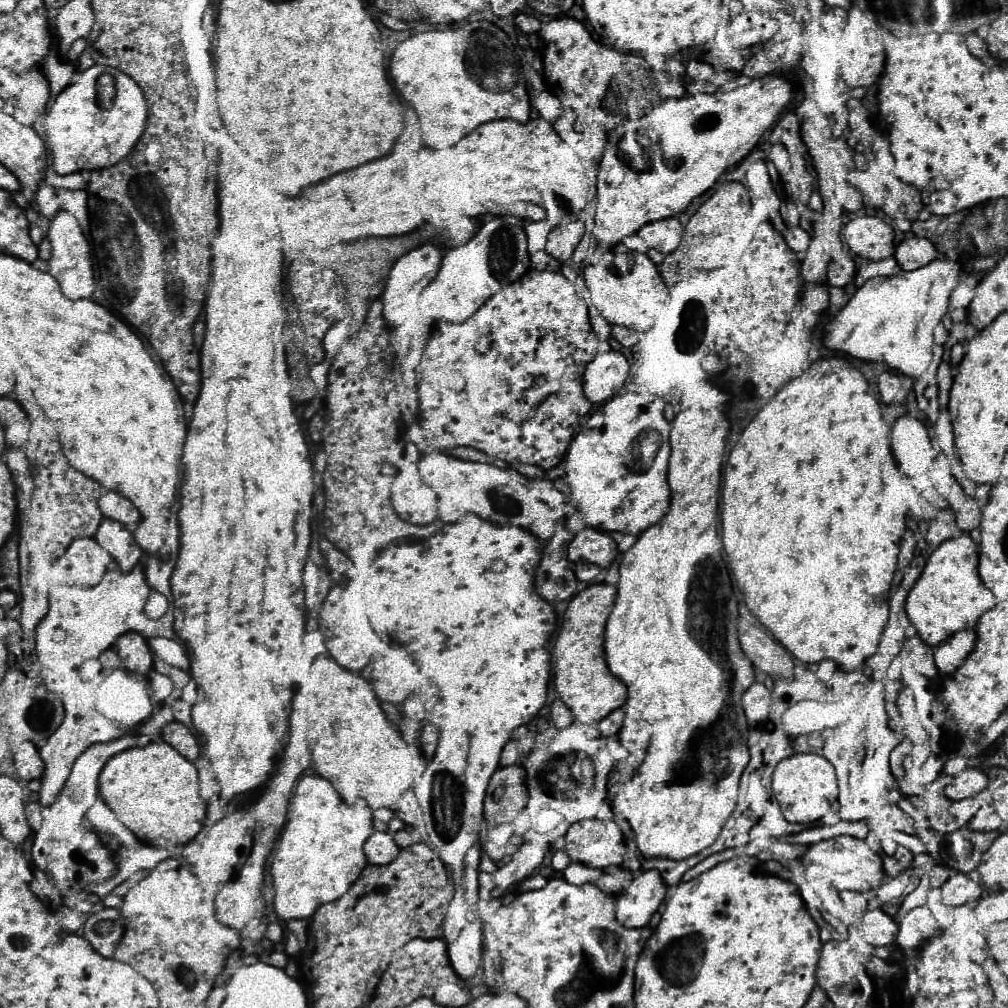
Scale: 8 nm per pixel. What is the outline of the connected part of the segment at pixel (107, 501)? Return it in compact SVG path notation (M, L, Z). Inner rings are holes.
M104 491L100 499L100 511L104 517L120 521L122 525L130 525L140 521L140 511L126 499L124 495L118 495L116 491Z

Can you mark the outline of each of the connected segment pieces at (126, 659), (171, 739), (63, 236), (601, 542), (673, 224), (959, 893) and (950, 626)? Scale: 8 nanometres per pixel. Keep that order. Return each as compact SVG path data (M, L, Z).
M136 631L124 633L116 641L116 649L124 669L140 675L148 675L154 669L154 653L150 651L148 639L144 639L140 633Z
M172 721L162 729L162 739L168 745L172 745L178 753L182 753L188 761L196 761L200 755L200 745L196 735L178 721Z
M58 211L54 219L50 221L48 233L46 233L50 245L52 245L52 259L50 259L50 275L60 283L62 293L66 299L84 299L92 297L94 291L94 281L92 281L92 265L90 265L90 253L88 253L88 243L80 233L78 221L66 213Z
M586 527L574 535L566 553L572 563L594 563L598 567L608 567L616 555L616 545L606 531Z
M676 217L646 223L638 231L638 237L644 239L648 247L654 247L664 255L672 253L680 245L682 235L684 235L684 229L682 229L682 225L680 225L680 221Z
M954 873L942 885L942 899L946 905L964 905L968 901L976 901L982 895L980 881L972 879L966 873Z
M960 535L938 545L928 557L922 575L906 597L906 613L920 639L932 647L944 643L954 631L974 627L980 615L994 607L994 595L976 573L976 543Z

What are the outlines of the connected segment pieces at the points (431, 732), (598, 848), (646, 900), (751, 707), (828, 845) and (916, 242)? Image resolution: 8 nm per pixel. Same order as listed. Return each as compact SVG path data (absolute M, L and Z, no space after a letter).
M428 723L428 725L422 729L422 745L424 745L426 759L432 759L432 757L434 757L436 747L438 747L438 737L440 737L440 731L438 731L436 725Z
M586 819L568 827L562 851L574 863L584 863L596 869L620 865L626 857L620 829L614 821Z
M640 871L638 875L634 875L628 885L624 887L624 891L620 893L620 897L616 899L616 921L622 923L624 927L644 927L652 913L658 911L659 906L663 902L667 893L668 886L662 883L662 877L658 871Z
M756 681L750 689L746 689L742 695L742 707L746 711L748 723L752 723L752 725L766 723L770 701L772 701L772 693L770 693L770 689L766 689L764 683Z
M840 835L834 839L826 839L820 843L814 843L808 847L804 857L800 859L806 867L806 873L816 877L828 877L830 885L836 891L866 891L866 889L878 889L882 883L882 861L878 853L874 853L862 839Z
M908 237L902 239L894 249L894 259L904 271L914 271L938 257L936 247L930 239L924 237Z

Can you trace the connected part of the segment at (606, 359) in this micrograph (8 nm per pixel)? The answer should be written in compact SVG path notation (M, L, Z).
M618 351L596 355L582 371L582 393L592 403L608 401L630 373L628 359Z

